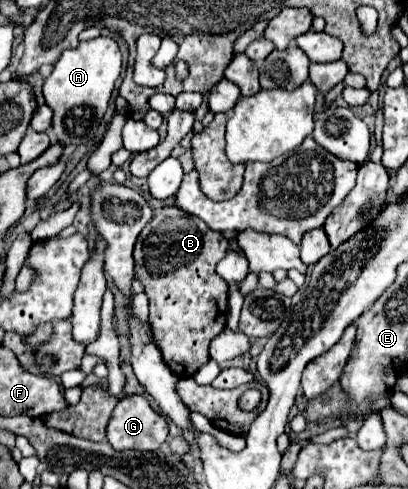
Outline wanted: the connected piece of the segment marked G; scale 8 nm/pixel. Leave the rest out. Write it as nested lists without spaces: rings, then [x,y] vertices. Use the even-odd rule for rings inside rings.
[[[132,394],[132,396],[124,396],[124,398],[118,400],[118,404],[116,404],[114,412],[112,412],[112,418],[108,422],[106,434],[108,434],[108,442],[116,450],[148,450],[148,452],[156,452],[168,440],[168,420],[166,420],[166,416],[154,412],[144,396]]]

